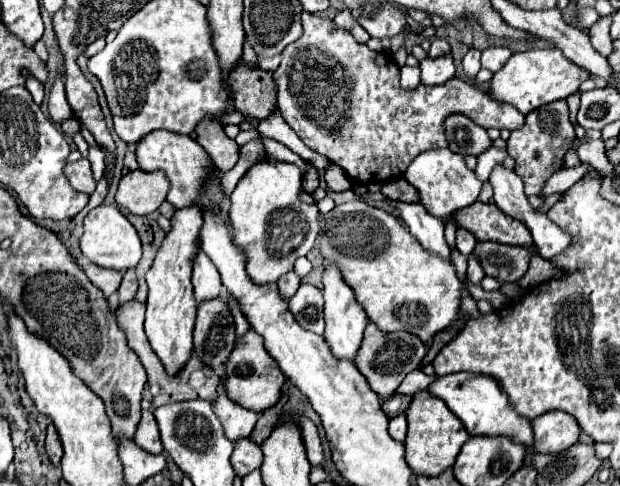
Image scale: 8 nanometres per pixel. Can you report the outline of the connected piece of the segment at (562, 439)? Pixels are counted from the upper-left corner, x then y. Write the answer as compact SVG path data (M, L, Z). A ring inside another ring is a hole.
M545 412L533 422L535 450L539 454L557 454L571 448L579 440L579 424L567 412Z

